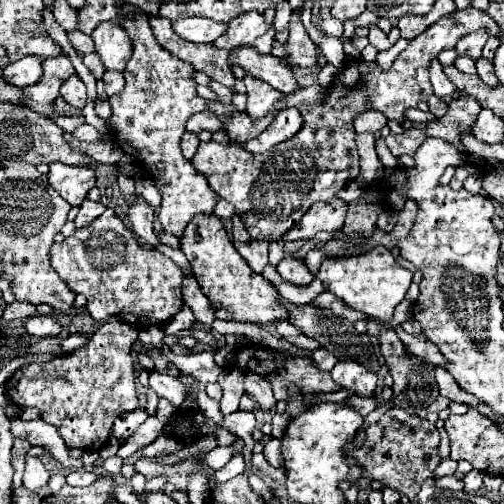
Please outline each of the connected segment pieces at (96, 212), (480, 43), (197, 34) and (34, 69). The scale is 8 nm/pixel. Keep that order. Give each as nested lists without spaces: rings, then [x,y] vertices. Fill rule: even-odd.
[[[86,198],[86,200],[82,202],[82,206],[80,206],[80,212],[78,212],[76,220],[74,220],[76,228],[82,228],[82,226],[90,224],[90,222],[92,222],[94,218],[98,218],[104,210],[106,210],[106,208],[104,208],[102,202],[92,202],[92,200]]]
[[[486,30],[472,32],[472,34],[464,36],[464,38],[456,44],[456,52],[458,52],[458,56],[466,54],[466,56],[470,56],[472,60],[478,60],[478,58],[482,56],[482,48],[484,48],[486,40],[488,40],[488,32],[486,32]]]
[[[184,18],[172,22],[172,30],[178,38],[188,42],[214,42],[226,32],[226,24],[206,18]]]
[[[26,56],[18,62],[8,64],[2,70],[4,80],[8,80],[10,84],[16,86],[32,86],[38,84],[38,78],[42,78],[42,60],[34,58],[34,56]]]

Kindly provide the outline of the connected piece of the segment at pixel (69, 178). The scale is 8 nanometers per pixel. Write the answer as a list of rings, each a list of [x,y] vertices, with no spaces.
[[[54,162],[50,164],[50,172],[48,172],[48,180],[52,184],[52,188],[56,188],[56,192],[70,202],[72,206],[80,204],[88,190],[92,186],[96,186],[96,176],[94,170],[88,166],[66,166],[62,162]]]

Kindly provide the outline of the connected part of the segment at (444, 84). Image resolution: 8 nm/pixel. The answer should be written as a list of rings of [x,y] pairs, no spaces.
[[[432,60],[430,64],[430,82],[432,82],[434,94],[440,98],[450,98],[456,92],[456,86],[446,78],[442,64],[438,60]]]

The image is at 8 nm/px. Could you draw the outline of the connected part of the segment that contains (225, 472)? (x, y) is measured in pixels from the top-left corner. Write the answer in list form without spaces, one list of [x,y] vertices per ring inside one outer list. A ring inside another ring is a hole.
[[[242,453],[234,454],[232,460],[230,460],[222,470],[218,470],[218,472],[214,474],[214,480],[216,480],[216,482],[226,482],[226,480],[242,474],[244,468],[246,468],[246,466],[244,466],[244,456]]]

